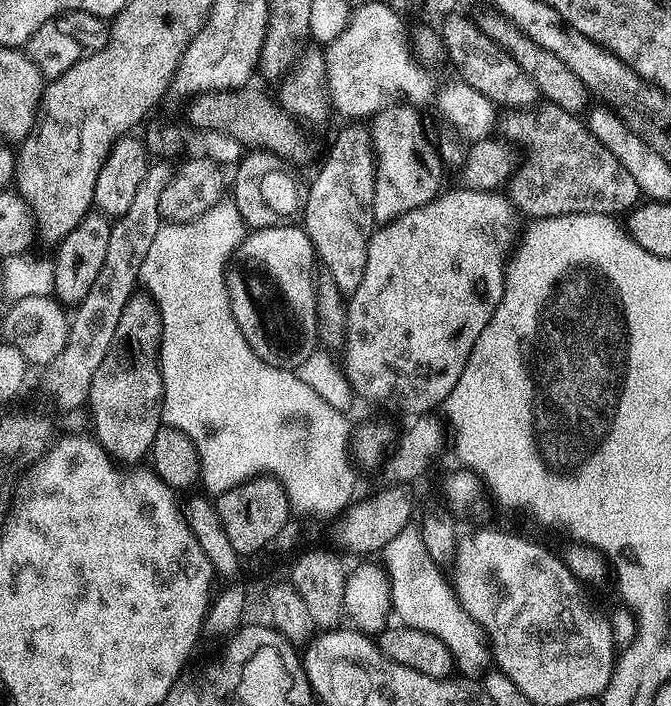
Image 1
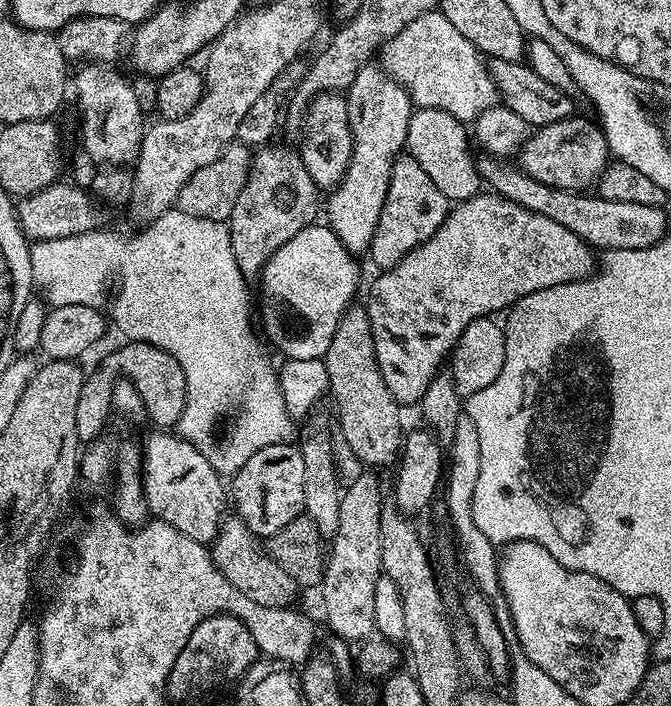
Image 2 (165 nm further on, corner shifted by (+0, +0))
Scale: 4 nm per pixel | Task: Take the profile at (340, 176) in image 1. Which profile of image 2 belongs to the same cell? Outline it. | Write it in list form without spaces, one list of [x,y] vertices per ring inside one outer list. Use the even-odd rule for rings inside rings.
[[[369,62],[350,82],[346,89],[348,101],[348,121],[350,122],[350,134],[352,135],[352,153],[350,162],[346,166],[346,174],[339,184],[327,193],[328,196],[328,220],[327,227],[338,234],[338,242],[346,246],[346,250],[353,256],[363,257],[372,246],[374,230],[378,230],[378,214],[382,214],[382,206],[386,202],[386,190],[390,190],[390,174],[397,156],[405,151],[407,142],[407,127],[414,111],[412,97],[404,87],[391,76],[387,75],[383,68]]]

